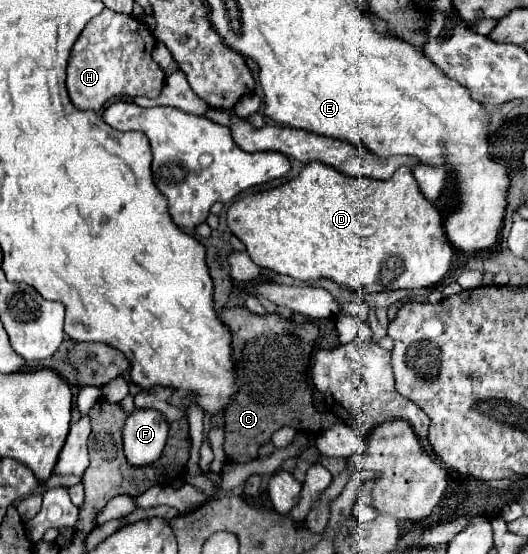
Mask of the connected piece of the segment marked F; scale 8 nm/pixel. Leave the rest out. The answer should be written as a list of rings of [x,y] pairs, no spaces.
[[[134,410],[124,424],[124,454],[130,464],[146,466],[160,458],[170,424],[158,410]]]

